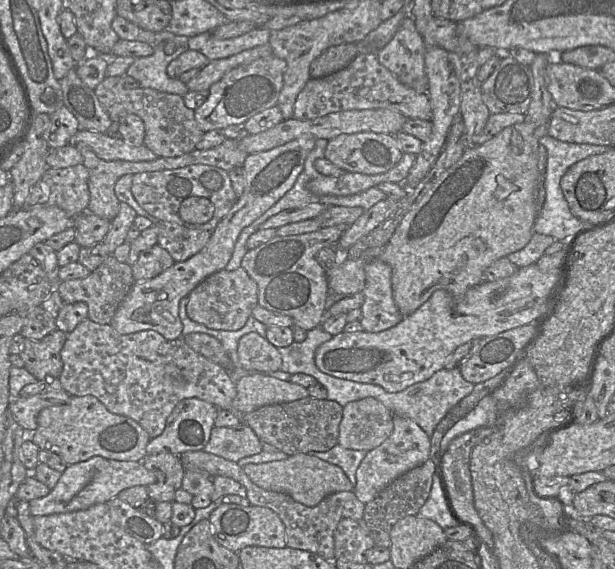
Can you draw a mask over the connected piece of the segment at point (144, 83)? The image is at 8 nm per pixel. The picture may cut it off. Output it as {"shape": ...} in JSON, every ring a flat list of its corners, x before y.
{"shape":[[167,42,153,44,154,52,150,56,136,58,127,69,126,74,136,79,141,88,152,88,161,92,184,96,189,90,179,77,169,77,166,69,168,64,188,49,176,46,172,54,166,54,163,47]]}

